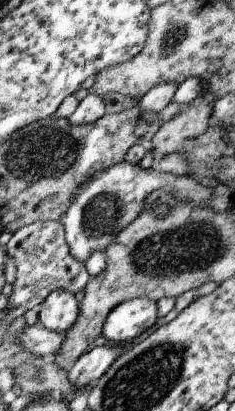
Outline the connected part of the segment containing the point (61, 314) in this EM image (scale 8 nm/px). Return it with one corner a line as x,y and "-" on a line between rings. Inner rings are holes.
55,289
39,305
39,321
49,330
62,334
69,330
79,317
79,303
72,292

